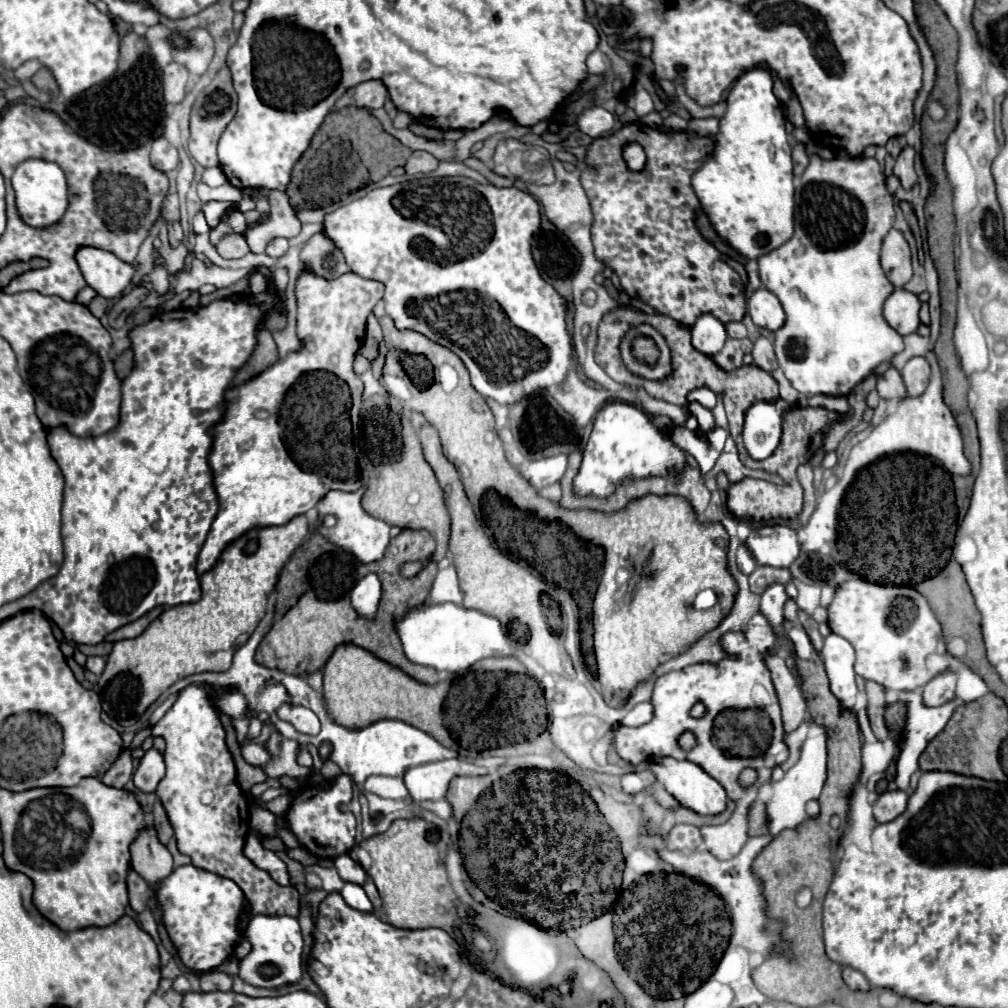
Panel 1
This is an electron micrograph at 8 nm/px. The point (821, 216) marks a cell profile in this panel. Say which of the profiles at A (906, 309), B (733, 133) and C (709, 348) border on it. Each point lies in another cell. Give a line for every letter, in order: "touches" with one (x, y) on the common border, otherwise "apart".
A: touches (886, 319)
B: touches (793, 224)
C: apart

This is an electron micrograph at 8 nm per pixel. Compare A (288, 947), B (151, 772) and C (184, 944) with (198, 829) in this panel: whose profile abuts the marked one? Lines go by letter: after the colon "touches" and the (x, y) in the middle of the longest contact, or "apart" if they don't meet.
A: touches (269, 915)
B: touches (164, 772)
C: touches (235, 883)

